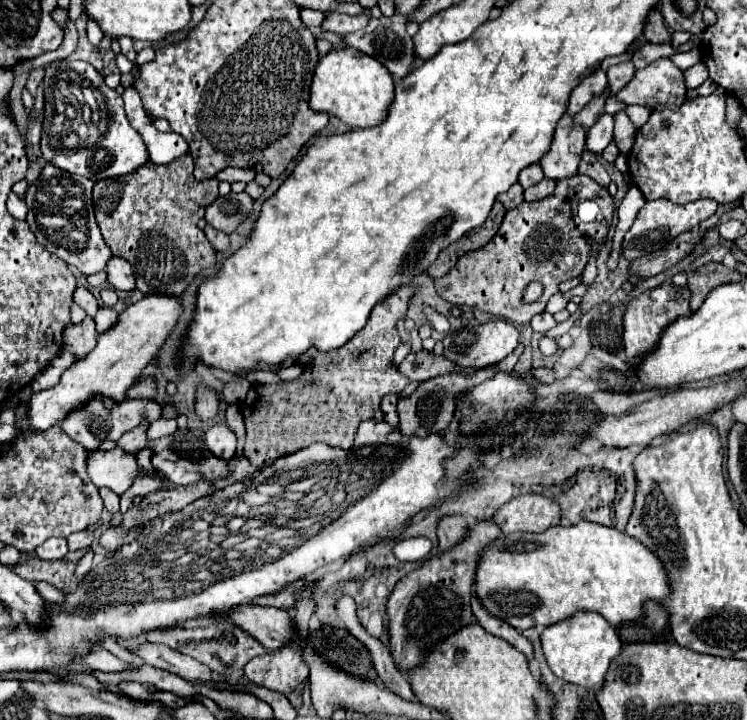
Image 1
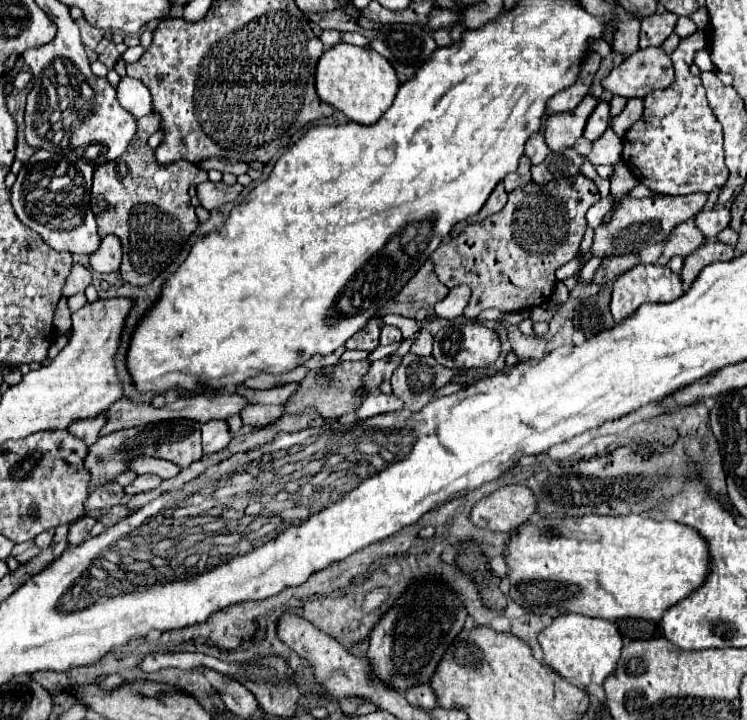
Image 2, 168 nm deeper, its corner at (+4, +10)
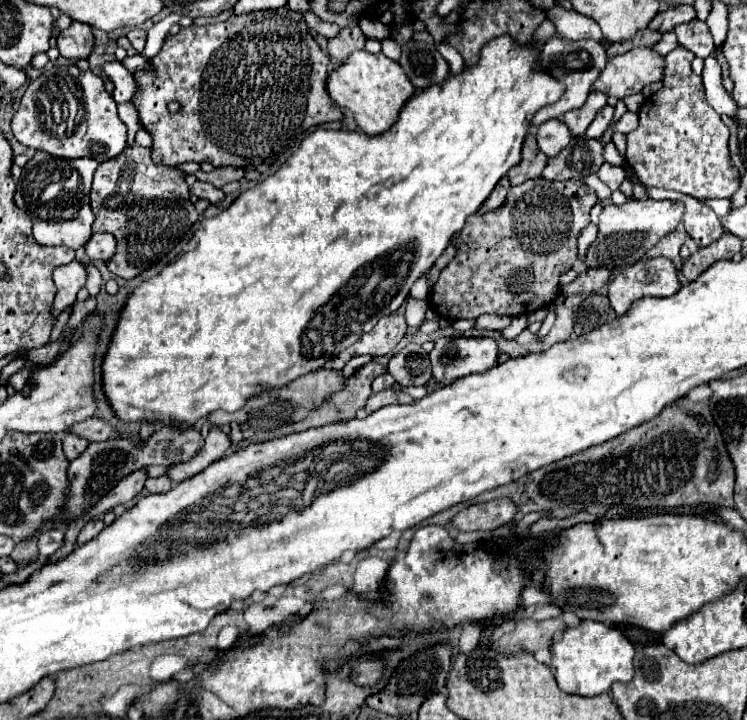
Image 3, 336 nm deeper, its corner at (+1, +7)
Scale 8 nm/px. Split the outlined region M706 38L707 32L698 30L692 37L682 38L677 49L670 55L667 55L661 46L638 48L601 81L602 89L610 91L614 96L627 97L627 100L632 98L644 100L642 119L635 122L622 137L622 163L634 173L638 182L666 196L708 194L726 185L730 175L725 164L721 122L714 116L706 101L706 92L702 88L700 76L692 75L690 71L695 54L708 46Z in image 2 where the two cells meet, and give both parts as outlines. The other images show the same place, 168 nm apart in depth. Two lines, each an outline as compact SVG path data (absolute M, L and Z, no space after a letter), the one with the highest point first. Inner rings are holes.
M698 30L692 37L682 38L673 53L670 54L674 68L673 83L665 89L653 91L644 98L644 114L642 119L635 122L622 137L622 163L638 182L644 183L647 188L666 196L679 196L693 193L711 193L721 189L729 178L729 169L725 164L724 137L721 122L714 116L713 110L706 101L706 92L702 88L700 76L692 75L691 65L695 54L708 46L707 32Z
M661 46L638 48L635 53L626 57L621 65L615 67L601 81L603 90L610 91L614 96L627 97L628 99L639 98L644 100L646 95L669 87L675 78L671 56L667 55Z

